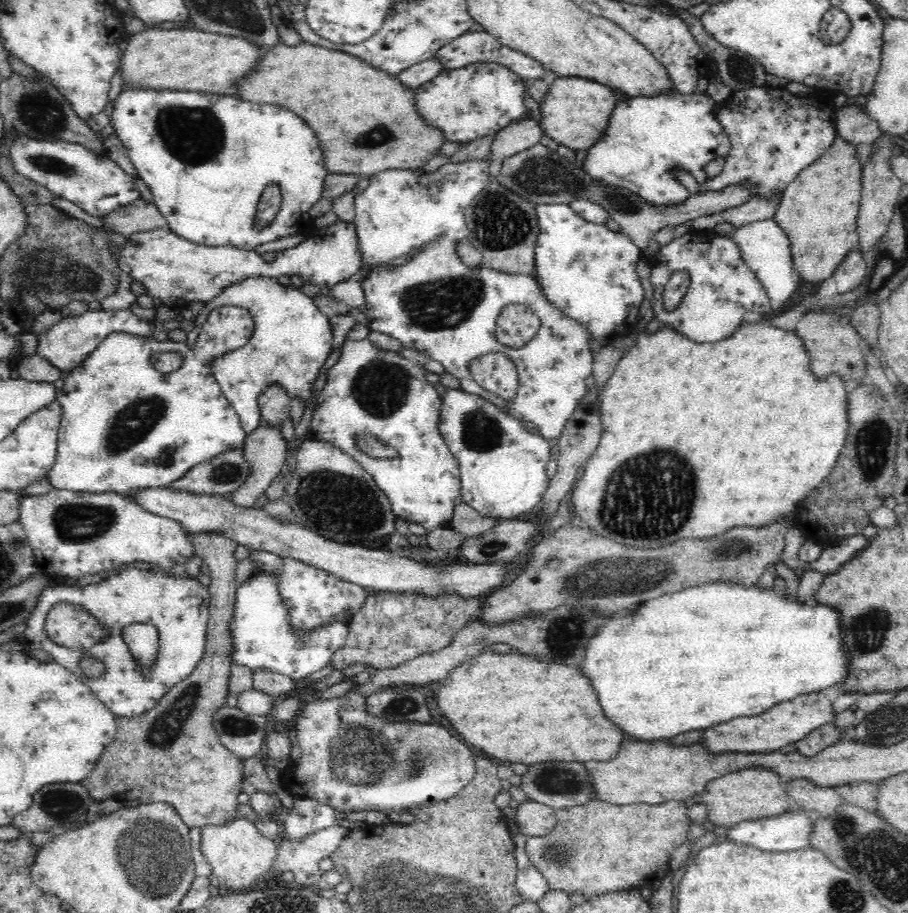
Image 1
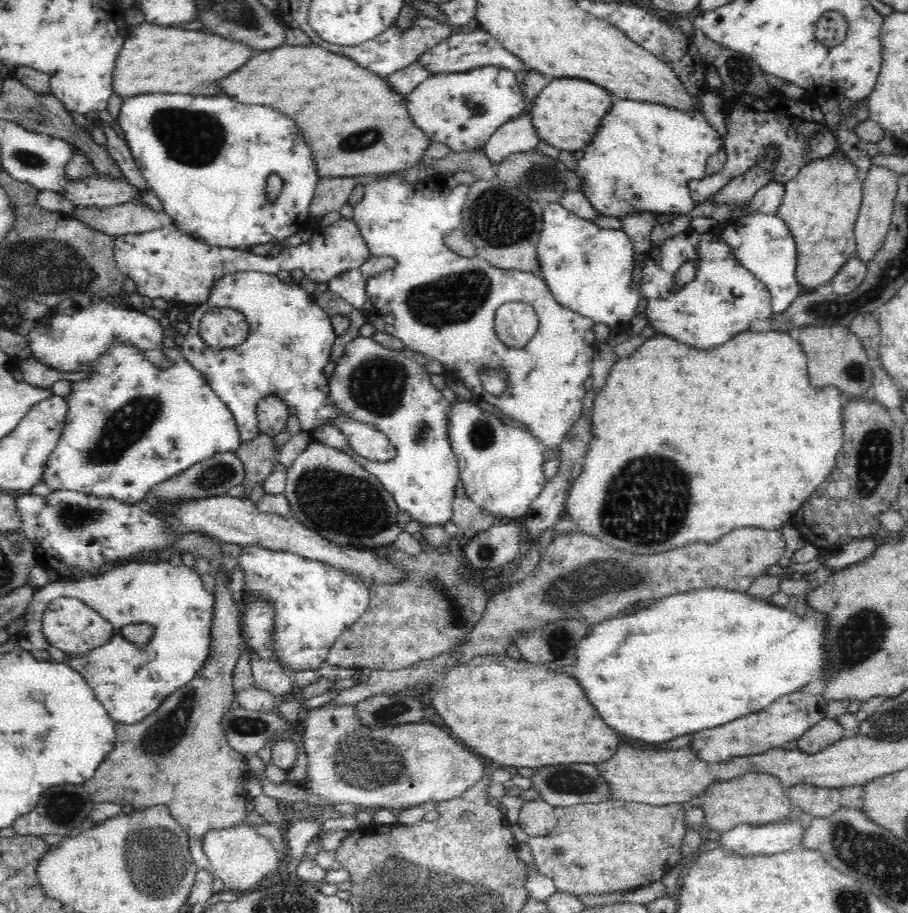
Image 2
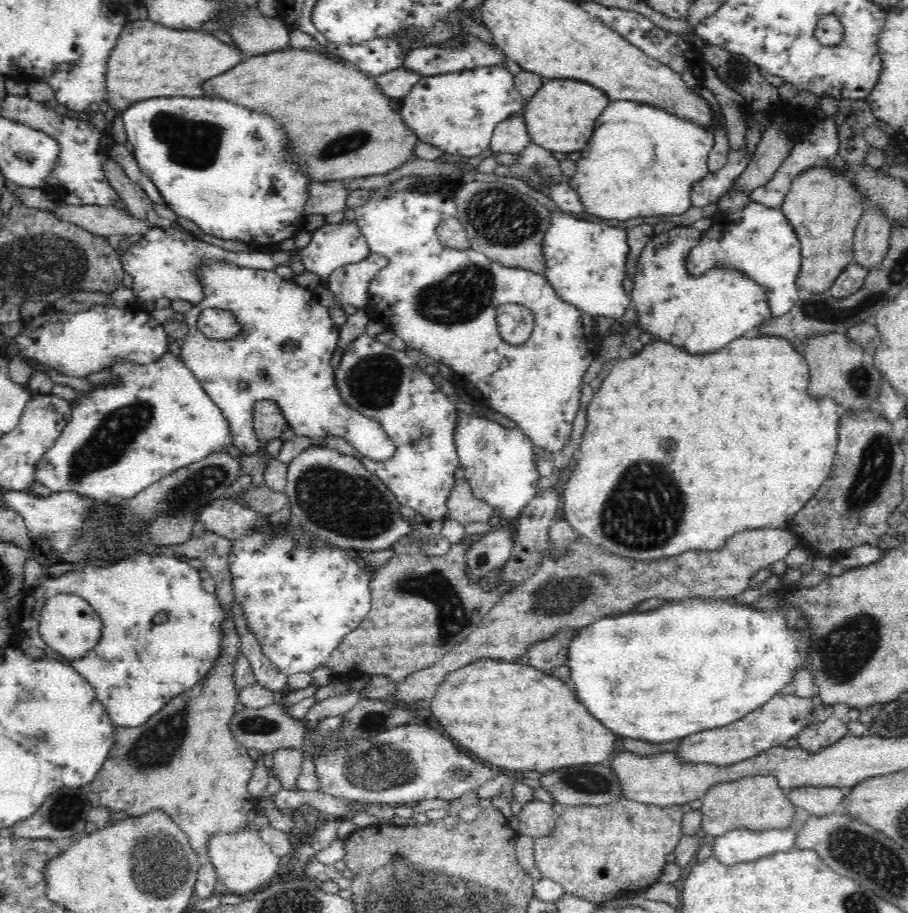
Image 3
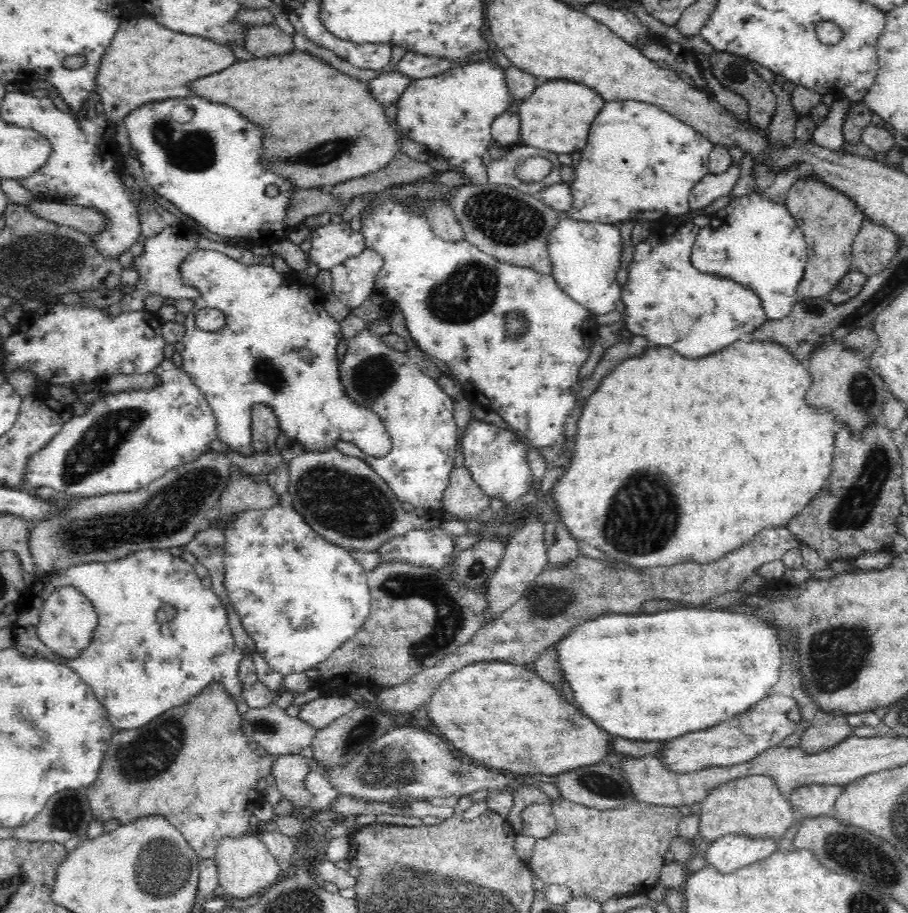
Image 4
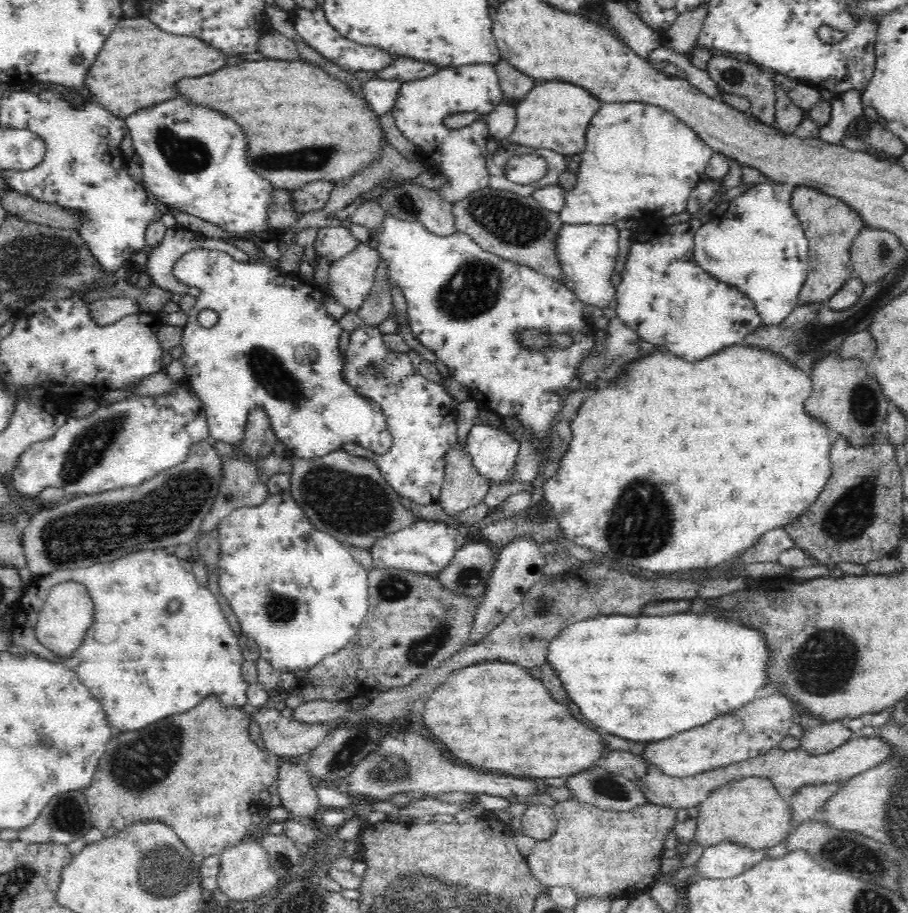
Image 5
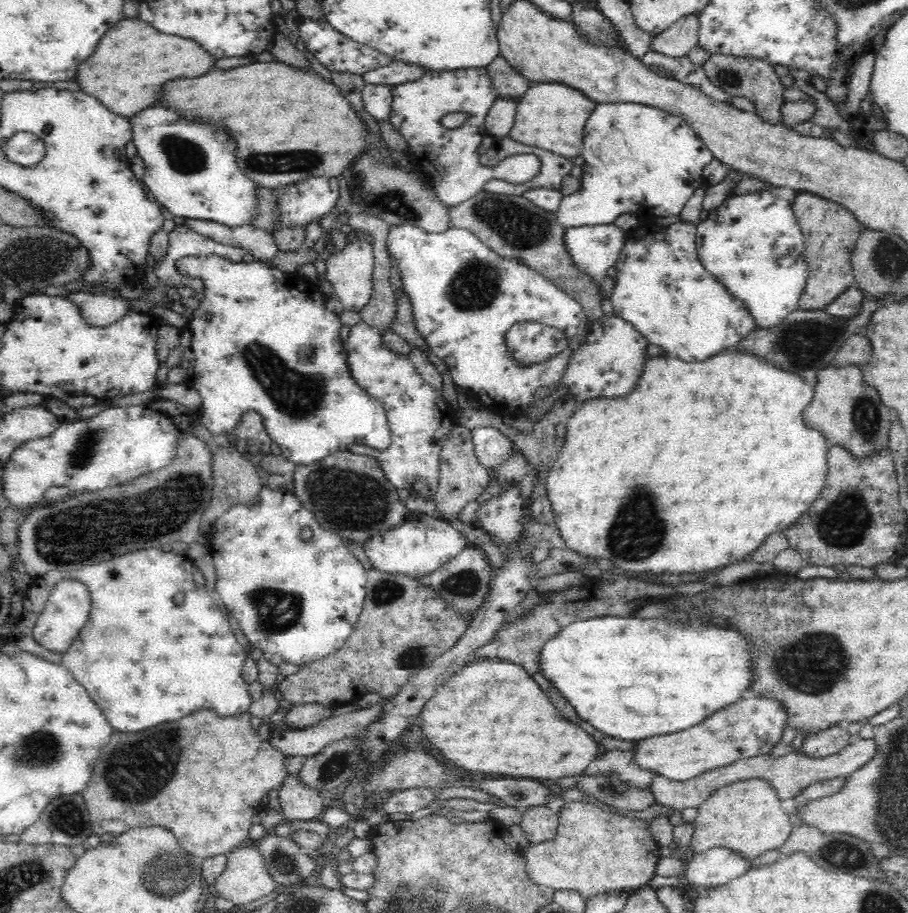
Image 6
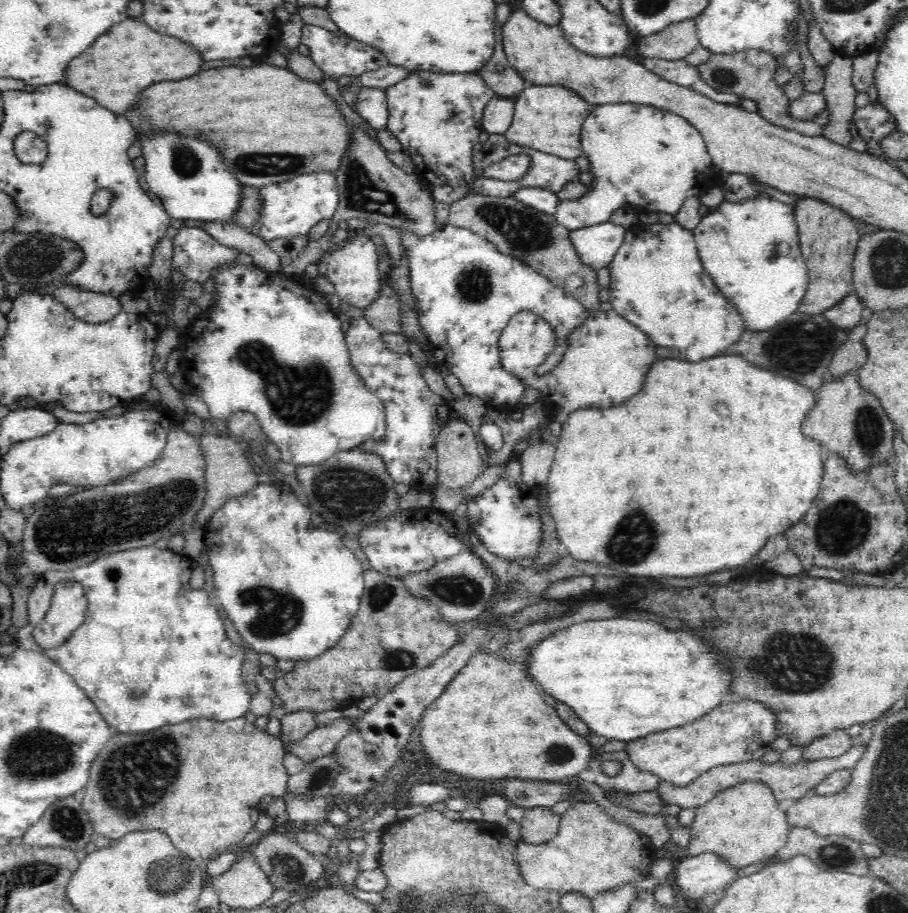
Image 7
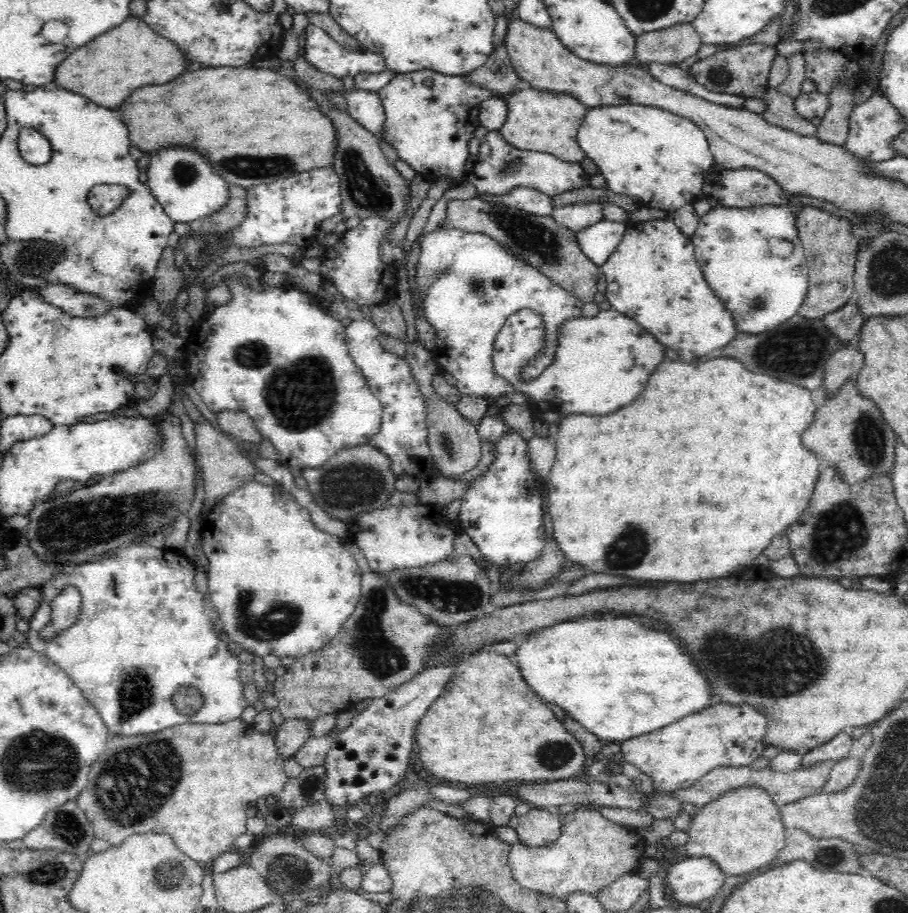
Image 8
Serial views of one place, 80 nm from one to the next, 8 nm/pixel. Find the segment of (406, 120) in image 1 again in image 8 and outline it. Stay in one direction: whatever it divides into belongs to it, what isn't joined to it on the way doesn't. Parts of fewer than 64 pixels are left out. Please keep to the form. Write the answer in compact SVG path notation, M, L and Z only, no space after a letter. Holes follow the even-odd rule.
M206 67L204 70L196 70L196 72L188 72L182 74L180 78L168 82L168 84L156 84L156 86L144 86L140 90L136 90L130 100L126 100L124 108L120 108L122 112L122 120L130 130L130 140L132 146L138 146L144 152L154 152L156 148L162 148L164 144L192 144L192 148L200 148L200 152L206 152L206 156L212 160L212 166L230 182L236 186L242 186L247 189L258 186L259 184L268 184L268 180L278 180L288 178L294 175L294 172L308 172L314 168L324 168L324 166L333 166L334 154L338 147L336 138L336 127L334 121L322 113L320 105L312 100L310 93L296 84L296 81L288 75L274 71L274 69L252 67ZM220 142L220 144L218 144ZM284 144L292 144L292 150L288 150Z

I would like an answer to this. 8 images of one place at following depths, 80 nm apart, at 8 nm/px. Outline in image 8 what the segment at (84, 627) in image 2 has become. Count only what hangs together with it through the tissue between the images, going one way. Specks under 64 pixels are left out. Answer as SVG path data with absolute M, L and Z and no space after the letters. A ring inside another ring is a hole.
M66 585L50 602L51 624L39 631L38 635L44 641L50 641L64 630L73 626L82 610L82 595L76 587Z

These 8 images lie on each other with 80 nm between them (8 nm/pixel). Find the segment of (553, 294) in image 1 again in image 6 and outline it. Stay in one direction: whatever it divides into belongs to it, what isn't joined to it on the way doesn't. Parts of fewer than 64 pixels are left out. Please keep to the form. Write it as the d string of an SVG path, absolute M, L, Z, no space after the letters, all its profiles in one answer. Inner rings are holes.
M614 224L588 225L565 229L564 242L573 263L579 268L582 276L587 274L597 286L600 286L599 294L602 295L601 285L606 279L606 270L616 264L622 248L624 248L625 231Z

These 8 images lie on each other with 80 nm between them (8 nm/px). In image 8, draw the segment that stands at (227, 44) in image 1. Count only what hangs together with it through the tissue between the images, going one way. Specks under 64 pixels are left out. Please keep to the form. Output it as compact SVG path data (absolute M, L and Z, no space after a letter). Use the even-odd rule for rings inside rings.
M130 17L116 28L110 28L60 64L54 83L66 90L88 96L100 106L120 108L128 96L146 84L164 84L186 72L186 54L168 38L152 32L140 17Z

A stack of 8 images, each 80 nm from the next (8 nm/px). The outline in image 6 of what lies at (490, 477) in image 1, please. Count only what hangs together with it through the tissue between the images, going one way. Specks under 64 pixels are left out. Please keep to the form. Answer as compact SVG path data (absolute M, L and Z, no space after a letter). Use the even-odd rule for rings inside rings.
M496 427L474 428L471 437L477 461L489 472L496 472L517 451L513 442Z

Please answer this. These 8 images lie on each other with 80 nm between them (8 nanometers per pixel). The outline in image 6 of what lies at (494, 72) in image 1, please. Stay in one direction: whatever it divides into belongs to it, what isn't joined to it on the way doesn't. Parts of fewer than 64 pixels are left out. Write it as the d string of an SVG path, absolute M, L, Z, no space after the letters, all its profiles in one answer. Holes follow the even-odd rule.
M486 67L463 68L458 70L428 70L418 80L408 81L404 84L394 85L392 88L392 110L389 121L394 130L398 131L408 142L408 156L422 173L424 180L430 185L438 199L448 207L456 206L470 200L484 188L488 181L506 181L512 184L522 184L538 176L540 170L540 157L534 153L515 154L504 158L494 168L480 163L478 148L482 145L482 138L486 134L485 118L492 104L501 98L496 88L492 86L492 79L486 73ZM449 112L468 112L471 116L463 125L458 128L448 129L442 125L442 118Z

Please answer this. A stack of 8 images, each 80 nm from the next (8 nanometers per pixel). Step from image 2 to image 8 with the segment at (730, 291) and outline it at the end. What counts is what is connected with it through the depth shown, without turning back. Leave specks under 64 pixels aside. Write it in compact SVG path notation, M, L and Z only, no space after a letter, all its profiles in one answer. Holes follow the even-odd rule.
M673 218L628 222L620 244L600 269L606 277L604 296L611 308L635 320L666 348L677 351L684 362L694 362L712 350L723 350L738 334L732 313L716 296L700 269L692 239L680 231Z

